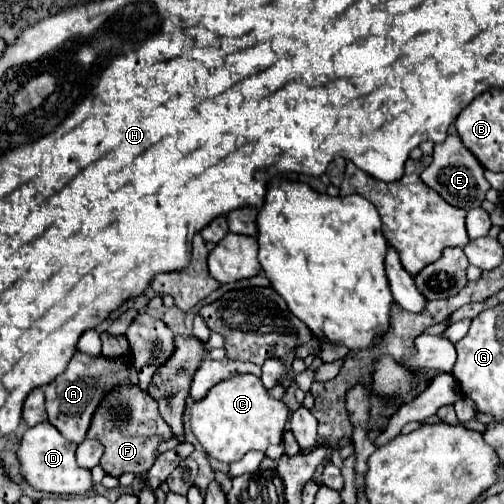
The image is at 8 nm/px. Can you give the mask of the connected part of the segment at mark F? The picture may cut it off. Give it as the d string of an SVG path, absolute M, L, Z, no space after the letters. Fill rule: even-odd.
M120 386L106 394L100 408L96 410L86 438L96 438L104 444L104 456L100 466L110 476L120 476L124 472L134 472L136 476L146 474L156 460L156 450L162 442L172 438L170 426L160 418L156 402L142 392L138 386Z

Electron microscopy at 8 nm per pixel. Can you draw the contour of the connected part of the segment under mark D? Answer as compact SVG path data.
M40 422L26 430L26 434L20 440L18 458L22 462L22 474L30 482L32 488L50 492L50 494L62 494L62 496L84 496L94 488L92 472L88 468L80 468L76 464L76 446L74 442L68 442L50 422Z

